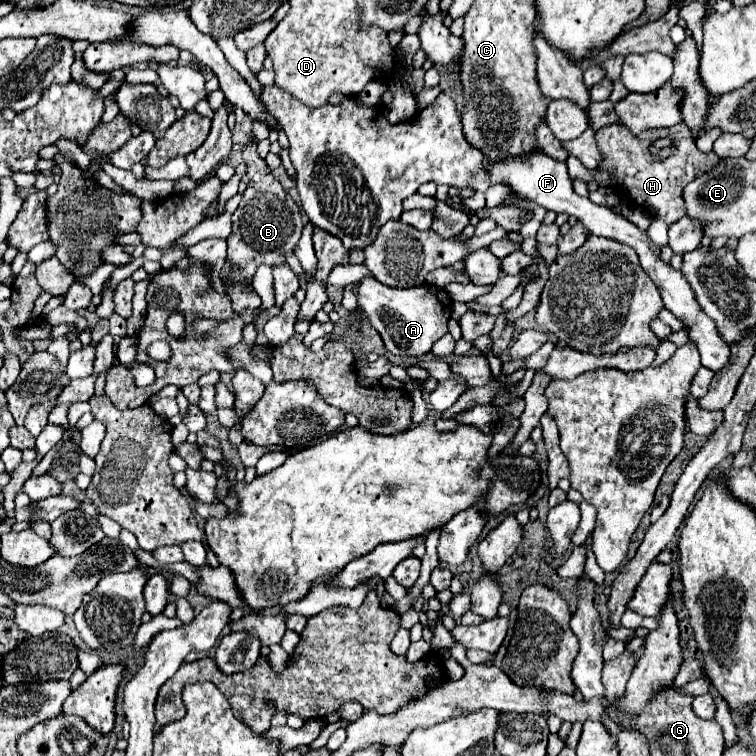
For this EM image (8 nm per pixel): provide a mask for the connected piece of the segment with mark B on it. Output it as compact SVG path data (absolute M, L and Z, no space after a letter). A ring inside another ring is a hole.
M256 140L242 150L246 172L250 176L250 184L242 194L240 206L232 214L232 232L226 238L228 242L228 262L232 264L232 272L226 282L234 286L248 286L258 270L258 266L280 266L286 264L288 252L294 252L296 242L302 236L302 216L294 198L282 188L282 184L274 178L266 160L256 152Z

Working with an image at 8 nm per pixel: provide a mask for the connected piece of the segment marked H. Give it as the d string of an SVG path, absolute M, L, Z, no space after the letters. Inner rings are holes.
M684 122L672 128L644 130L638 136L634 136L624 124L612 124L596 132L596 142L602 154L598 168L606 170L612 176L614 186L626 192L634 204L646 208L654 218L666 224L684 216L682 188L718 164L714 152L704 154L696 148L696 140Z

